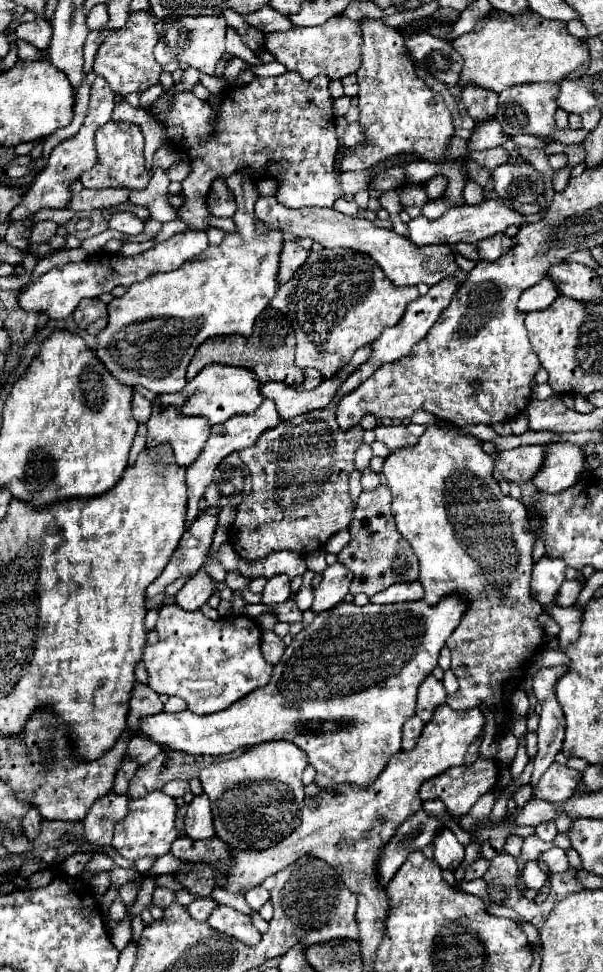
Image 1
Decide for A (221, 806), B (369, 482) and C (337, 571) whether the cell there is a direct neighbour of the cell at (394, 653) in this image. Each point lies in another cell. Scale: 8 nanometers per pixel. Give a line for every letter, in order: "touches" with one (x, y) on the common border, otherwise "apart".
A: touches (289, 742)
B: apart
C: touches (331, 608)

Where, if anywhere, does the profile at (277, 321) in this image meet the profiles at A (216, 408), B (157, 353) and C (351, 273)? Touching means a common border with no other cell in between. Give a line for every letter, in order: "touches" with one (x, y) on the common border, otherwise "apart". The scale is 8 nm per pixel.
A: touches (230, 365)
B: touches (218, 336)
C: touches (293, 332)

